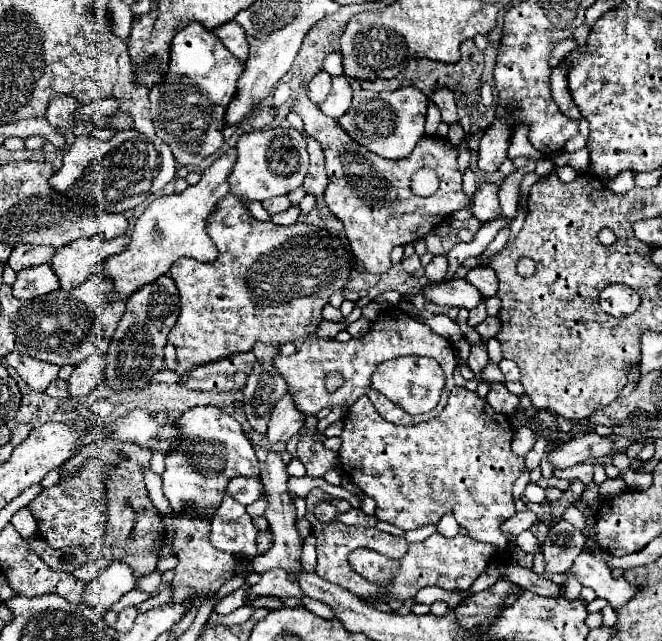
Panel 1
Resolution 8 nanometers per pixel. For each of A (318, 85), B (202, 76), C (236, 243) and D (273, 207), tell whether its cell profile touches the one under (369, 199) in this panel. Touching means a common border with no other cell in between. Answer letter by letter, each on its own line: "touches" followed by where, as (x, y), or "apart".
A: touches (310, 98)
B: apart
C: touches (350, 246)
D: apart

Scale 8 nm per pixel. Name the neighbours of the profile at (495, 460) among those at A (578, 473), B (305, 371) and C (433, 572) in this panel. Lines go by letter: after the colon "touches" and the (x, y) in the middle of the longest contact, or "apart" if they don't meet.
A: apart
B: touches (400, 424)
C: touches (486, 542)

